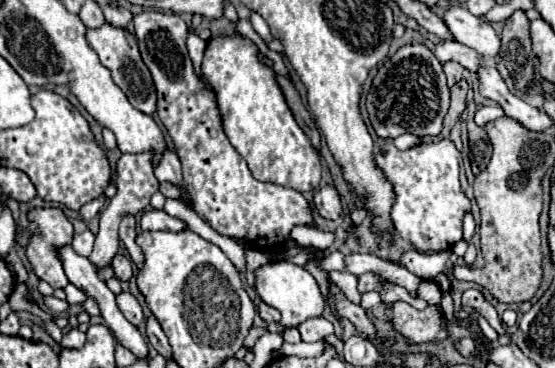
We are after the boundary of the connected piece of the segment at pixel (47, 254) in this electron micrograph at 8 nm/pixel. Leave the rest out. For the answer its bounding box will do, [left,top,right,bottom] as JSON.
[25,208,73,288]

